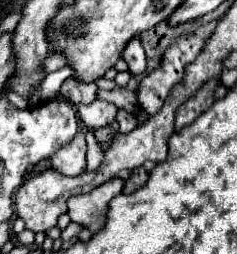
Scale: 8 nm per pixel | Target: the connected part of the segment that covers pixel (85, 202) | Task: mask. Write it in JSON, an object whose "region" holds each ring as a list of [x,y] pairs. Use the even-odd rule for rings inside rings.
{"region":[[[110,179],[106,185],[96,187],[90,193],[84,195],[74,195],[68,199],[68,215],[74,223],[80,223],[88,227],[92,233],[100,231],[106,223],[106,213],[108,213],[108,203],[122,193],[124,181],[122,179]]]}

